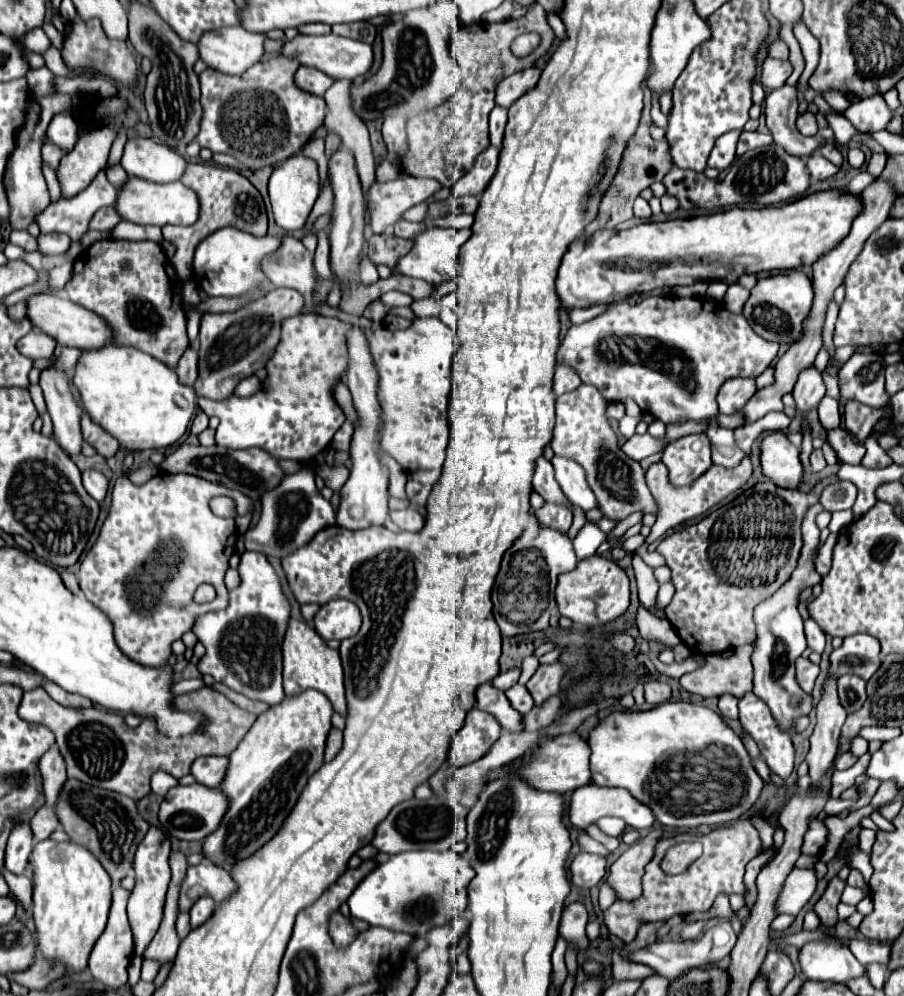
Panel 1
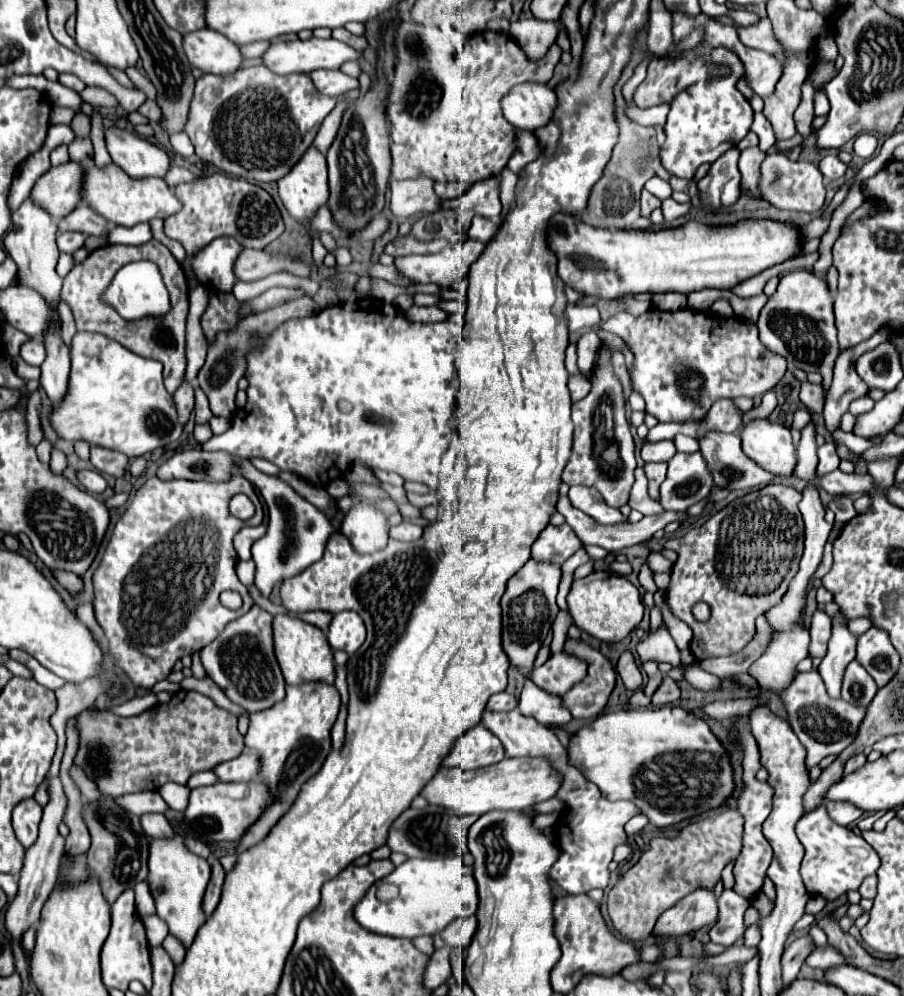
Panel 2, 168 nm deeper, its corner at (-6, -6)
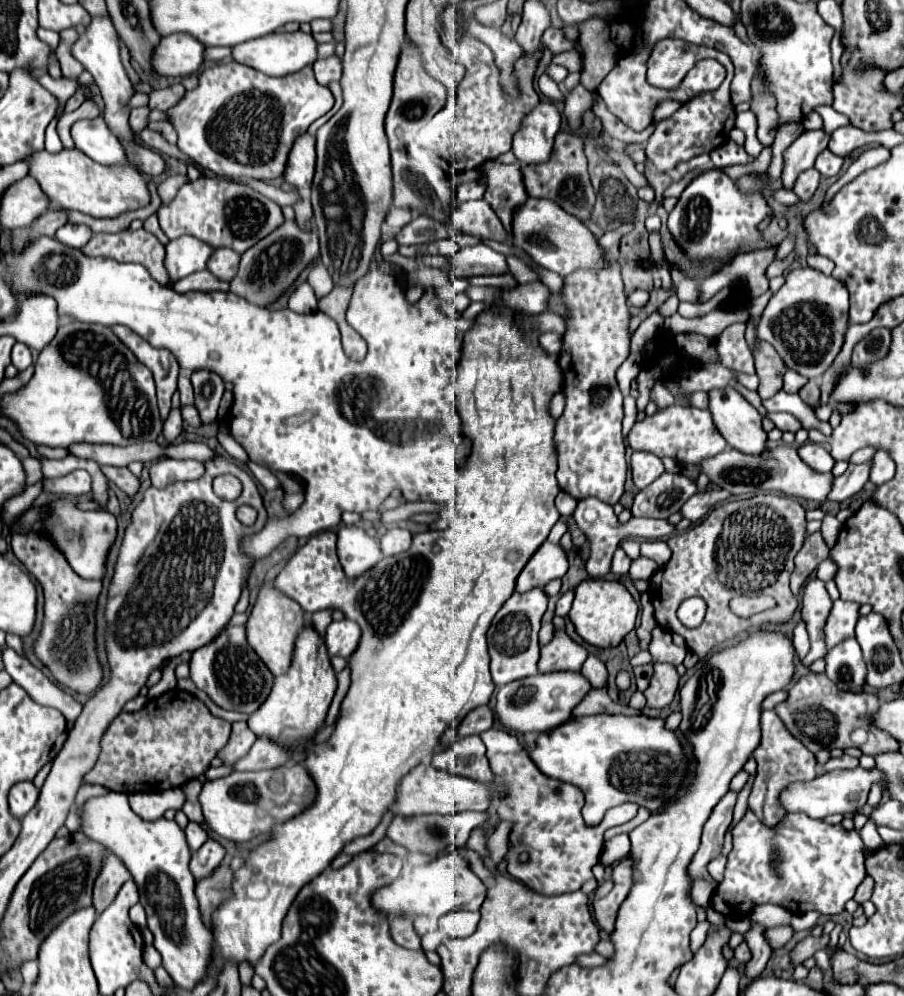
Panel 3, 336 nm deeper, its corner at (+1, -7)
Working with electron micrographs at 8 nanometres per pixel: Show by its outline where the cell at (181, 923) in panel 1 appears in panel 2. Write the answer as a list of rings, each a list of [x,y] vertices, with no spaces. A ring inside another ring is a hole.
[[[168,934],[162,945],[171,956],[175,966],[180,965],[184,961],[186,948],[178,939]]]

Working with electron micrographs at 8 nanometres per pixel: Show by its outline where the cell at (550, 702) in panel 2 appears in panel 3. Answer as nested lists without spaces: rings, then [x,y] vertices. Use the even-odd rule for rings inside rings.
[[[546,672],[534,674],[526,680],[514,680],[514,684],[506,684],[496,694],[494,716],[496,722],[510,732],[544,732],[552,730],[558,724],[570,720],[572,710],[580,704],[580,700],[590,690],[590,682],[580,672]]]

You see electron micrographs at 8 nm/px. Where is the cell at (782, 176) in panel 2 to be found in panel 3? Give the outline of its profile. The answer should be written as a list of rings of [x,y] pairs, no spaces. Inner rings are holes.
[[[810,168],[806,172],[802,172],[794,184],[794,192],[800,196],[802,202],[810,200],[812,194],[816,192],[818,188],[818,182],[820,182],[820,172],[816,168]]]

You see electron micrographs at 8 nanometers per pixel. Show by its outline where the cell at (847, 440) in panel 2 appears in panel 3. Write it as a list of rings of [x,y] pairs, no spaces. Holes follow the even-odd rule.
[[[780,390],[778,394],[774,394],[770,400],[762,400],[762,406],[768,412],[790,412],[794,414],[804,428],[818,428],[826,438],[830,436],[830,424],[828,422],[820,422],[814,416],[814,410],[810,410],[798,394],[788,394],[784,390]]]

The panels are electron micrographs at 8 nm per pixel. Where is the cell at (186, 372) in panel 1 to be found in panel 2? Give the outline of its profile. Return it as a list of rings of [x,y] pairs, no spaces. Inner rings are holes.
[[[183,379],[181,387],[175,391],[175,405],[177,405],[177,411],[179,411],[179,419],[181,423],[187,423],[189,421],[189,415],[193,411],[193,403],[195,403],[195,387]]]

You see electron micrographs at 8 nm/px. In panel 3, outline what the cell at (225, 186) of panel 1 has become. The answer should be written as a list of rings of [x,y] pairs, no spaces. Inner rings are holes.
[[[200,176],[196,182],[186,182],[178,196],[158,210],[158,218],[162,232],[170,240],[180,238],[182,234],[192,234],[212,248],[232,248],[238,254],[246,252],[284,222],[276,202],[248,186],[228,182],[220,176]]]

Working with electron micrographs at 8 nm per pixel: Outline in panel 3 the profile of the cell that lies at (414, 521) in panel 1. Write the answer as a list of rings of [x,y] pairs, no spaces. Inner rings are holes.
[[[390,528],[380,540],[380,550],[384,556],[394,556],[406,552],[410,544],[412,544],[412,534],[406,528]]]

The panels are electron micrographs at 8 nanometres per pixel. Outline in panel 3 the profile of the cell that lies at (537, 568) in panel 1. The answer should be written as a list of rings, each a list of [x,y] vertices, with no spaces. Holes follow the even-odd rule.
[[[534,588],[526,594],[514,592],[506,604],[498,610],[488,630],[488,652],[490,652],[490,672],[496,686],[532,676],[538,672],[538,658],[540,658],[540,618],[546,612],[548,596],[542,588]]]

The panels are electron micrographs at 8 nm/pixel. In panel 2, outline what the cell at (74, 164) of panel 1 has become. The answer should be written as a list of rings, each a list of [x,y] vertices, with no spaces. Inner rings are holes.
[[[69,161],[59,167],[51,167],[33,187],[31,197],[41,203],[49,215],[59,221],[69,215],[81,203],[81,191],[85,183],[85,165]]]

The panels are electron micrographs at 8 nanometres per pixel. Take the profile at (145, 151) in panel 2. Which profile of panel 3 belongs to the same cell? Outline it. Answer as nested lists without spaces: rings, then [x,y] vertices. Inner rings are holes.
[[[98,116],[94,120],[78,120],[74,128],[70,128],[72,140],[76,150],[84,152],[92,160],[112,166],[112,164],[124,164],[126,154],[118,138],[110,132],[104,118]]]

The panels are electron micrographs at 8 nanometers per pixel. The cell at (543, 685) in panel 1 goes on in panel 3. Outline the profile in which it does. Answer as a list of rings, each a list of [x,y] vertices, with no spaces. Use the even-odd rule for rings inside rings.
[[[564,630],[554,632],[554,638],[542,646],[538,670],[554,672],[554,670],[570,670],[578,672],[586,660],[588,652],[580,644],[576,644]]]

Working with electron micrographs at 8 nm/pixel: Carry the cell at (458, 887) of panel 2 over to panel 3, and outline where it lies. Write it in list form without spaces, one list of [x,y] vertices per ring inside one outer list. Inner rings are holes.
[[[467,850],[466,857],[468,860],[452,852],[442,858],[436,858],[434,862],[427,863],[421,869],[415,868],[414,872],[407,872],[405,868],[409,863],[405,863],[401,875],[392,884],[380,888],[374,894],[374,900],[372,900],[374,906],[380,912],[386,912],[390,920],[400,912],[406,912],[410,916],[424,914],[424,916],[440,918],[452,910],[478,910],[486,896],[486,886],[482,884],[482,881],[492,877],[492,874],[476,852]]]

